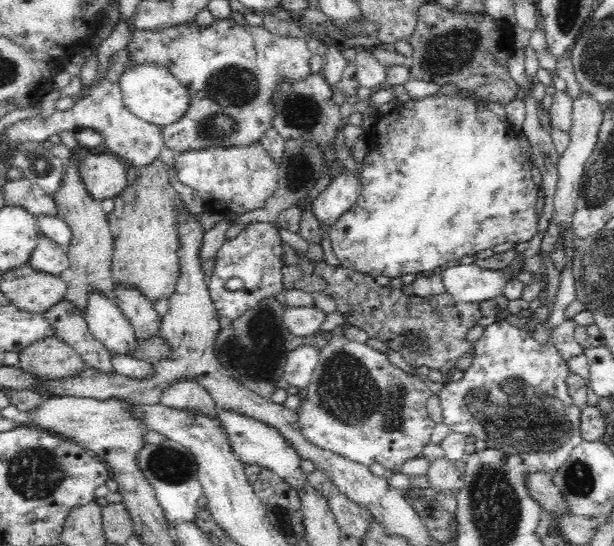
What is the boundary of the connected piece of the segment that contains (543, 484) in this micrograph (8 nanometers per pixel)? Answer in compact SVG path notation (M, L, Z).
M530 471L525 476L525 488L544 511L561 516L567 510L567 503L552 478L553 473Z

